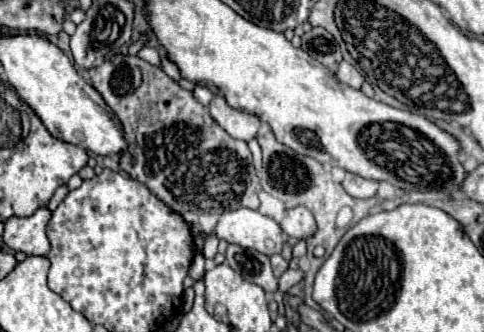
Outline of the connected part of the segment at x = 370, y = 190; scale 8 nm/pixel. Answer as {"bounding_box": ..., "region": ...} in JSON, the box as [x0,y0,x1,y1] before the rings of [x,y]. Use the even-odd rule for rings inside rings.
{"bounding_box":[342,173,378,199],"region":[[[348,173],[346,179],[342,181],[342,187],[348,195],[352,195],[356,199],[370,199],[378,191],[378,181],[368,181],[368,179],[362,179],[358,175]]]}

